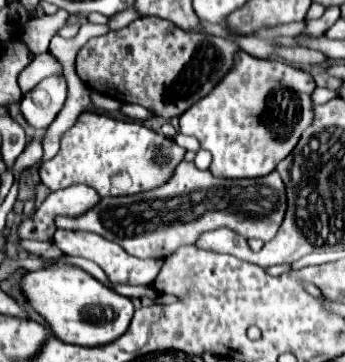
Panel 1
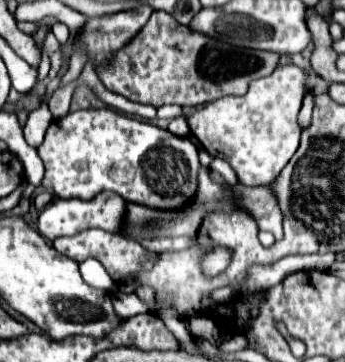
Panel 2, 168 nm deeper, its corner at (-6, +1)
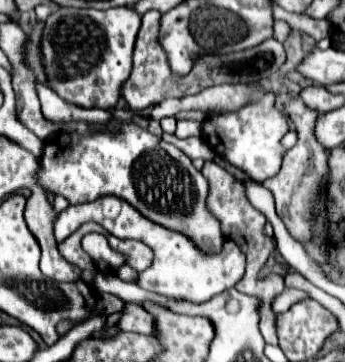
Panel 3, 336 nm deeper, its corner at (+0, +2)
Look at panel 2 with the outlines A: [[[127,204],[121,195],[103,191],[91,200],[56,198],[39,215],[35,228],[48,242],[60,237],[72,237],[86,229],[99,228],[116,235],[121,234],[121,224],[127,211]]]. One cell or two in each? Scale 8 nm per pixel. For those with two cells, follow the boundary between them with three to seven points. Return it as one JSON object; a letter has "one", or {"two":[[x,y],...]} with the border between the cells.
{"A":"one"}

